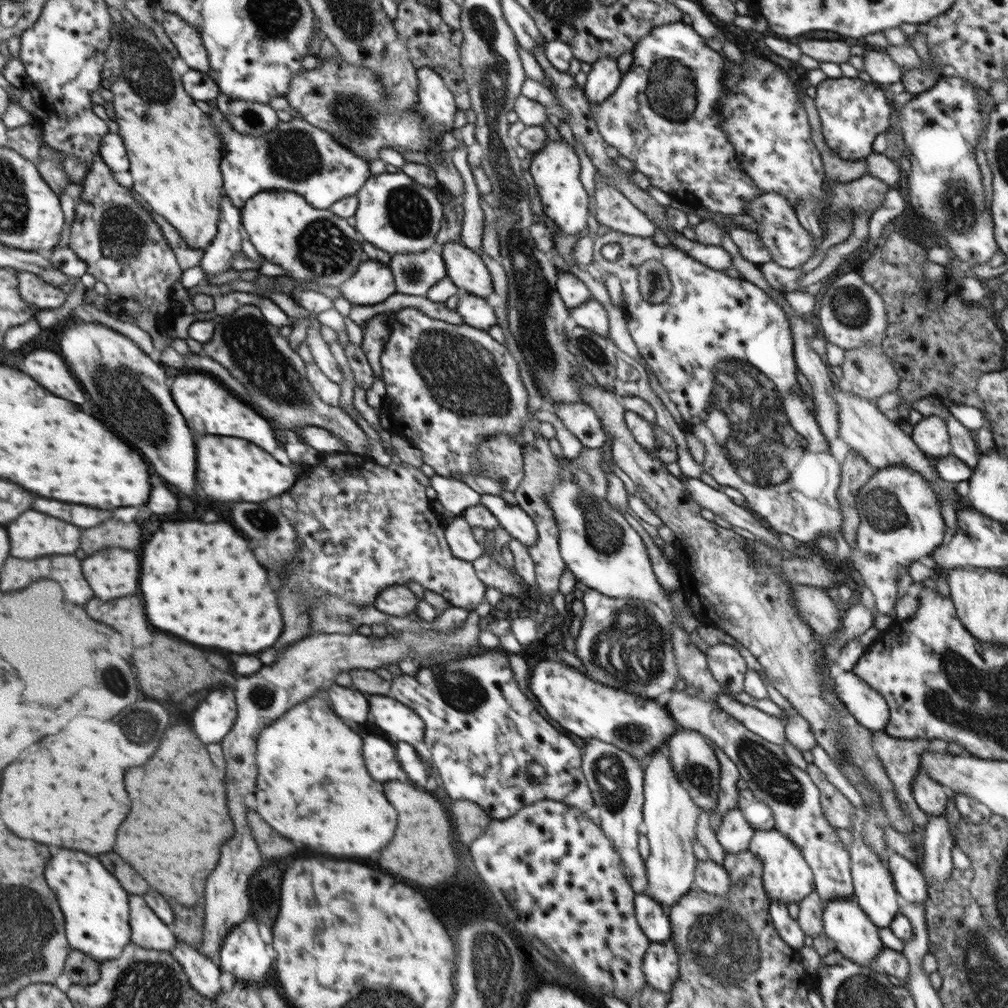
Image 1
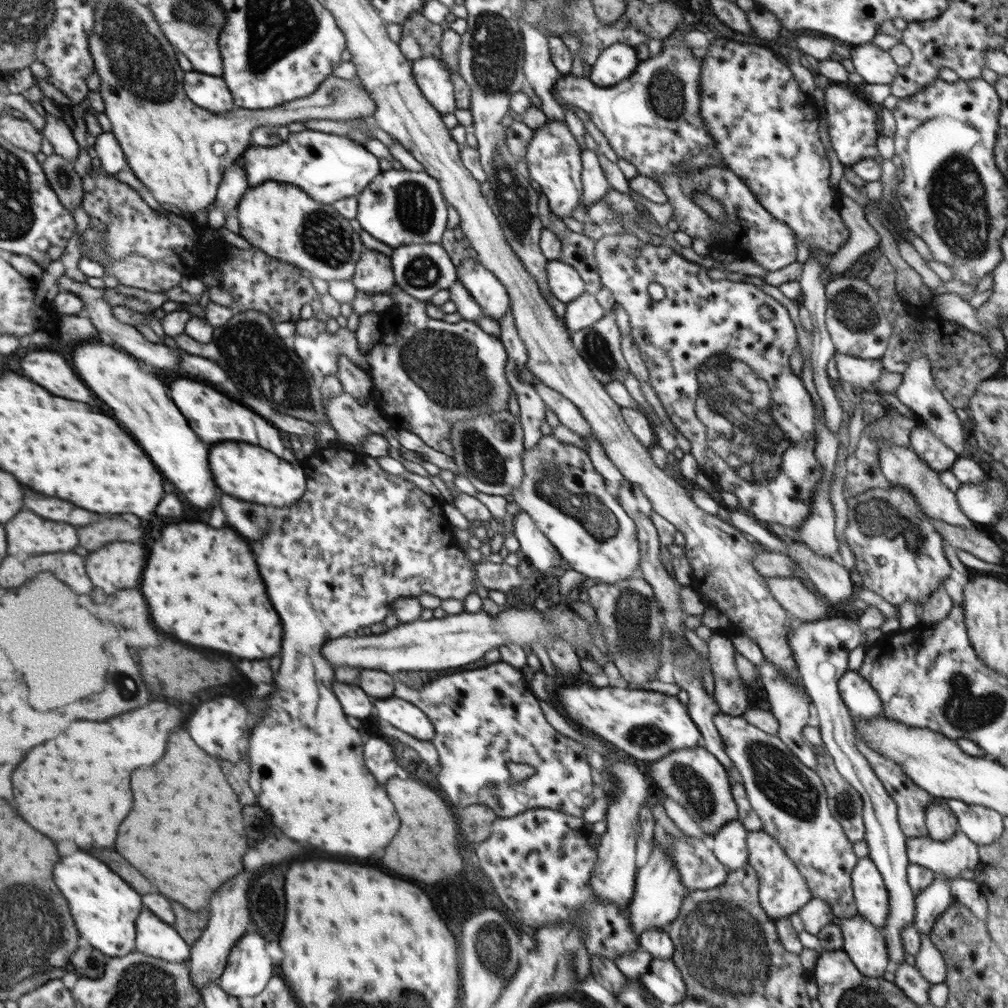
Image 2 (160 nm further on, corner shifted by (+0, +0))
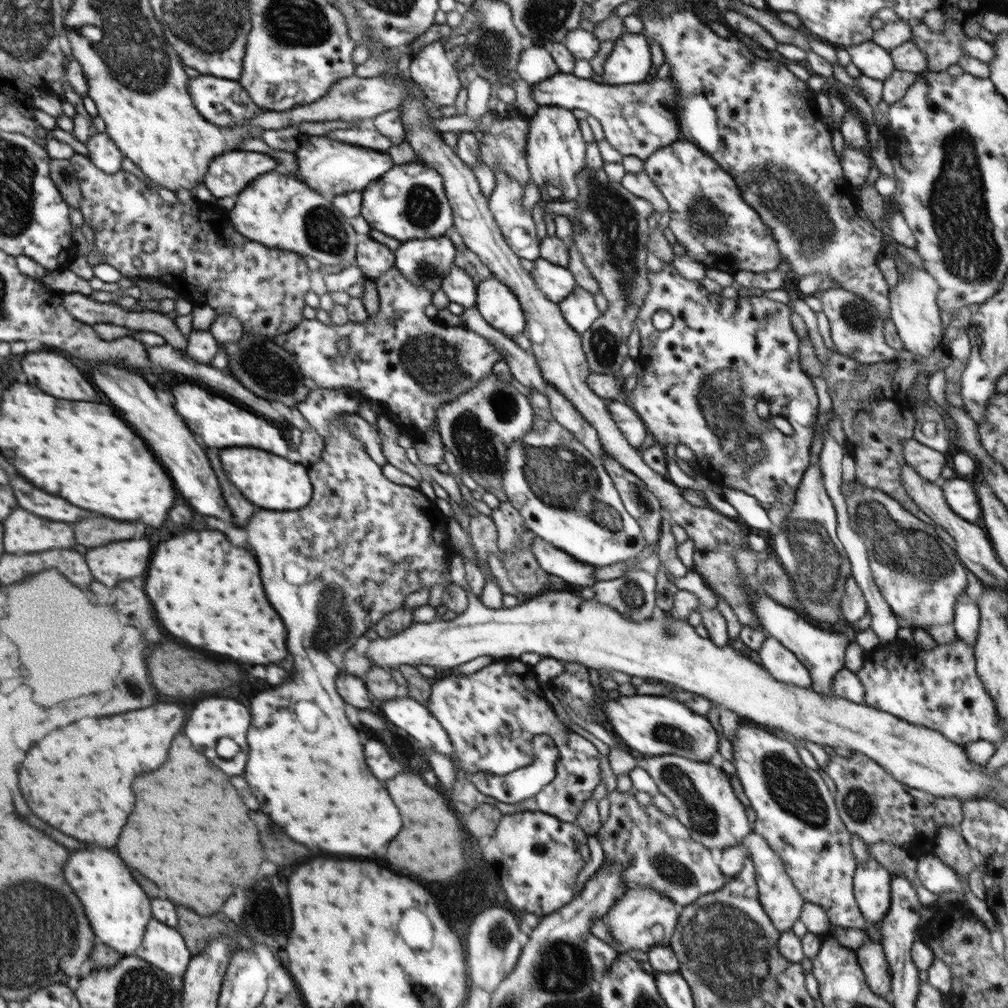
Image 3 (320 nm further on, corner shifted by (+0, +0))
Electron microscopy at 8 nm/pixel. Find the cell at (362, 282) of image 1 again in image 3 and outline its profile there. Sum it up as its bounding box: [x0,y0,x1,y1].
[356,237,395,281]

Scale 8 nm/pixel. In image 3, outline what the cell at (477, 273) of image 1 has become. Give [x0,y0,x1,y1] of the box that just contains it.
[475,276,526,337]

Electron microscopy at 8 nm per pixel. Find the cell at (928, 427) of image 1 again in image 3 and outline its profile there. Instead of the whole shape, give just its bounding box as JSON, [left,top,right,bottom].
[903,437,952,482]

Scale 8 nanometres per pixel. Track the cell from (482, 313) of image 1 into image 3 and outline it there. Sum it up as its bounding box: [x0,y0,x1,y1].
[441,266,477,309]

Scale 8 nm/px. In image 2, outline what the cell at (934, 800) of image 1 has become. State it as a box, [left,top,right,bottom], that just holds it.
[925,797,959,842]

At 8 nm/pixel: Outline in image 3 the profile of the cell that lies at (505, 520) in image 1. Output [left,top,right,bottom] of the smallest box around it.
[532,535,596,587]

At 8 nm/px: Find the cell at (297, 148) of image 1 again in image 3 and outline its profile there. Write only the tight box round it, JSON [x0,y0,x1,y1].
[292,136,394,200]

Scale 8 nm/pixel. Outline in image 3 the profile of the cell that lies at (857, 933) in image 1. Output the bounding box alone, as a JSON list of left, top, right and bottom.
[856,936,891,997]

